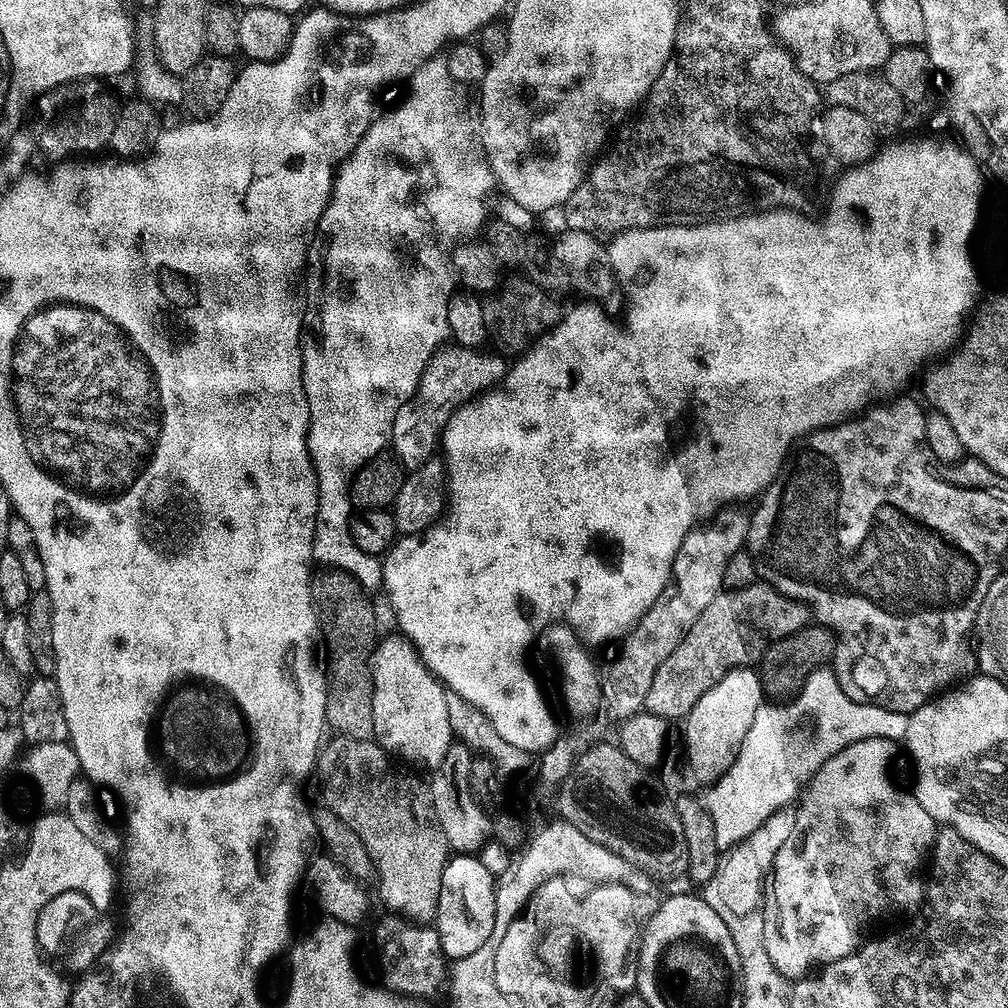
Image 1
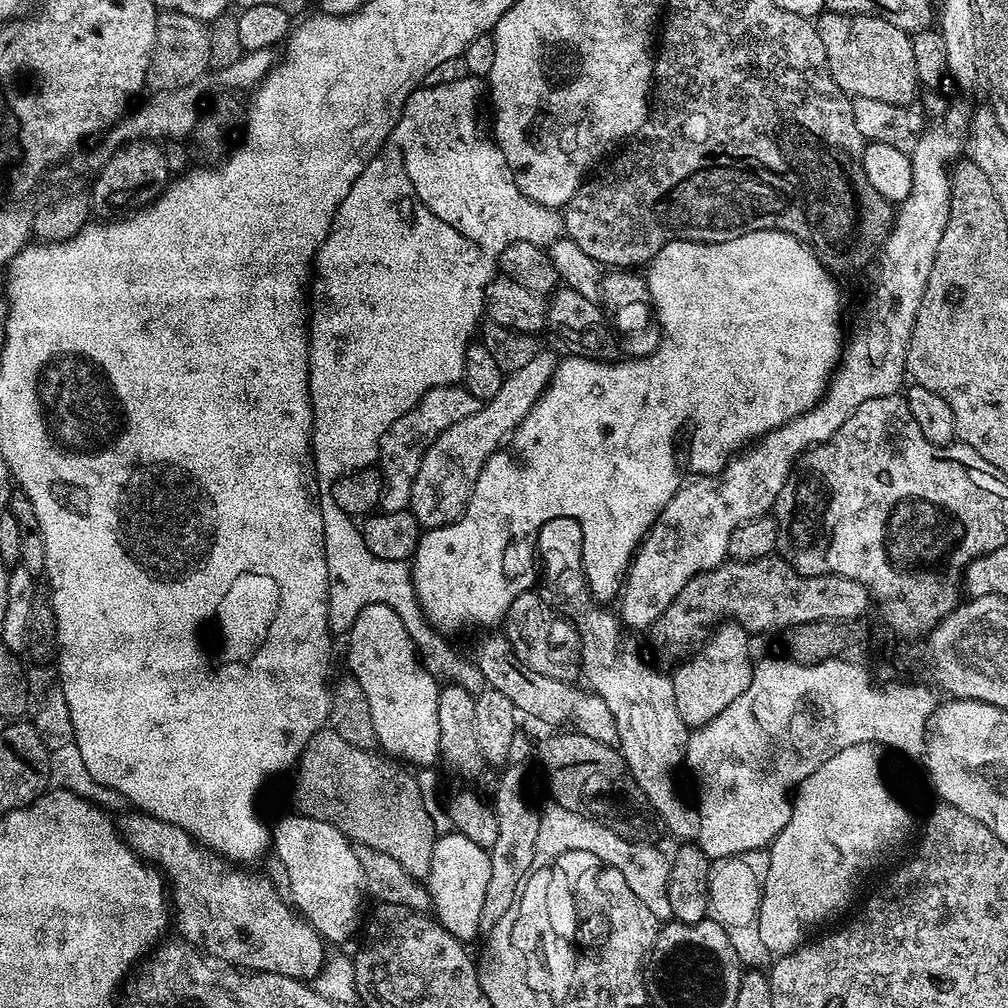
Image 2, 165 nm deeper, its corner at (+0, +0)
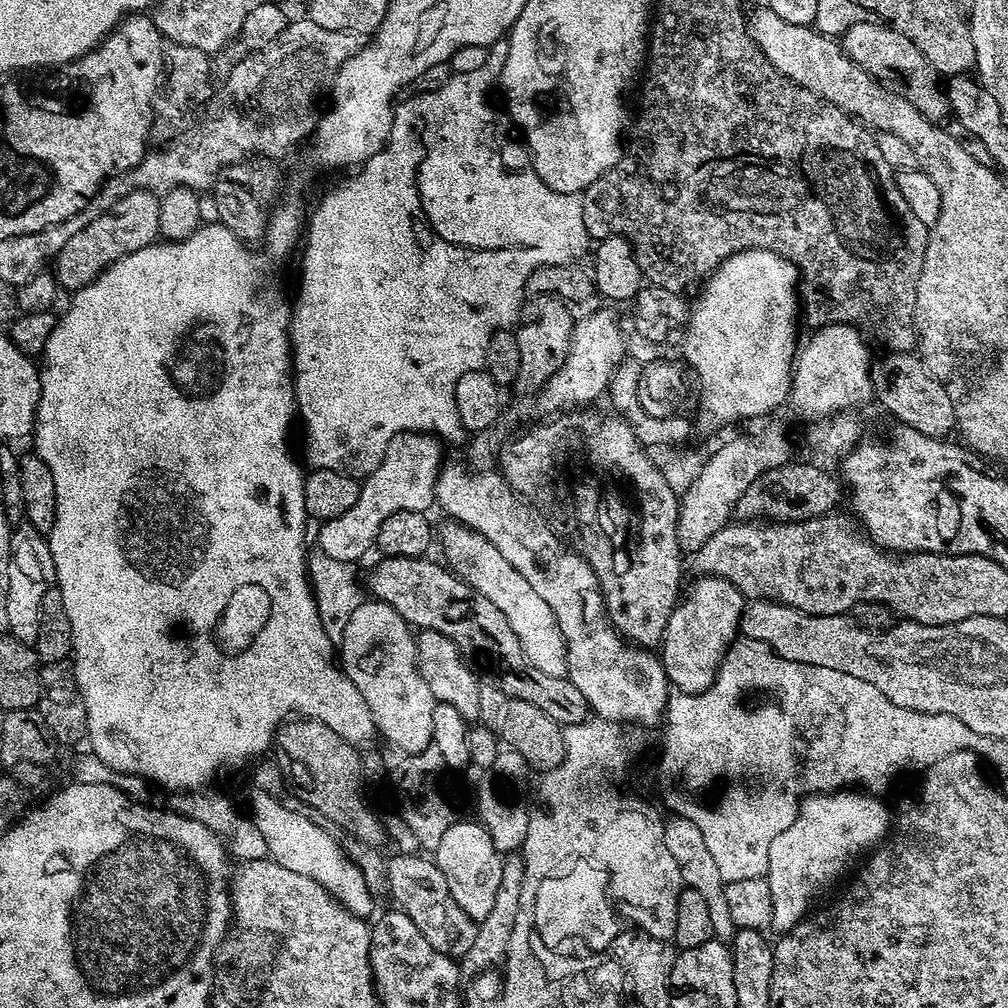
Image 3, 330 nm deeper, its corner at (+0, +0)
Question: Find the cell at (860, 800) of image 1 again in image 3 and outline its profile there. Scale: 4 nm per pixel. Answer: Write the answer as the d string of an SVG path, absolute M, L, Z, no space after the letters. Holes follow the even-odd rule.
M841 790L807 797L801 803L796 820L790 822L790 826L786 826L786 830L782 830L782 834L778 834L774 842L770 842L766 879L770 886L772 928L780 934L789 932L797 922L809 915L813 907L812 899L822 895L855 862L856 856L863 857L869 850L875 849L889 831L890 808L875 795L865 794L860 790Z

